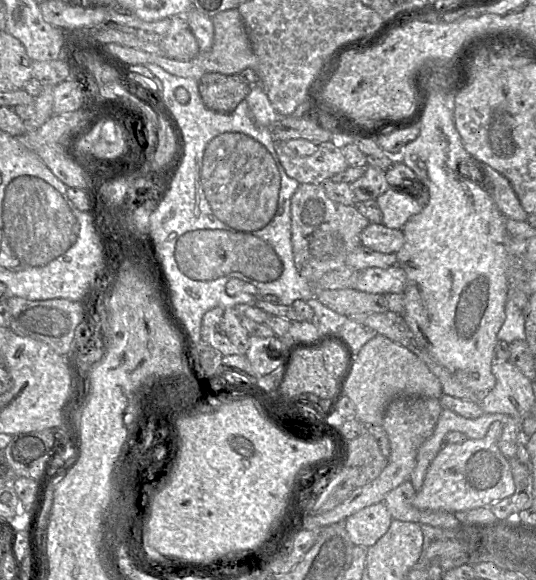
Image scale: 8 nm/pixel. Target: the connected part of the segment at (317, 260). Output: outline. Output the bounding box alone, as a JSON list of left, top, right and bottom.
[291,184,370,283]

